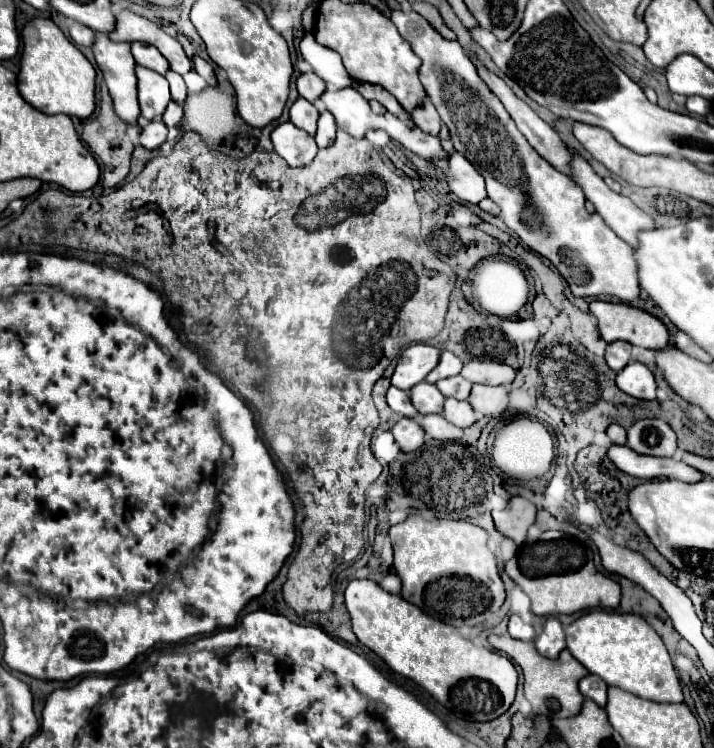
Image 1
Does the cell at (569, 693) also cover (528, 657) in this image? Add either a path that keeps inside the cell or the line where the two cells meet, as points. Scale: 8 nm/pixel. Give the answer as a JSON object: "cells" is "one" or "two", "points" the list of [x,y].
{"cells":"one","points":[[550,675]]}

